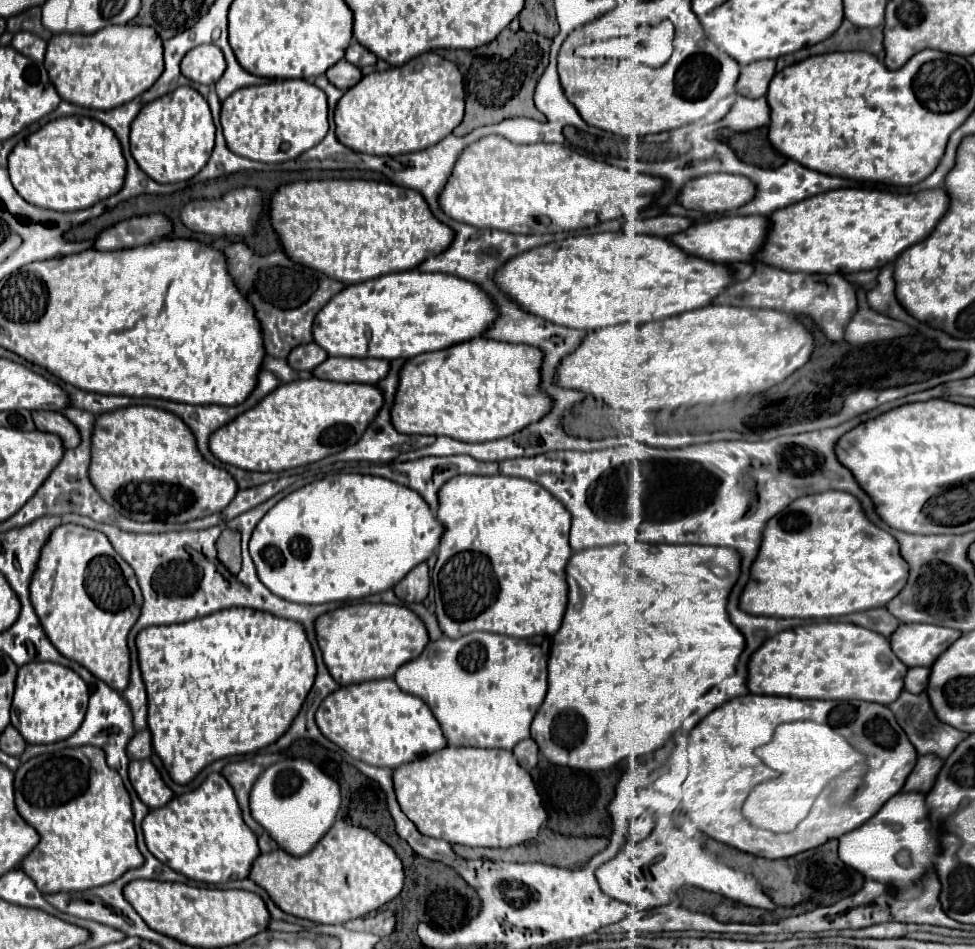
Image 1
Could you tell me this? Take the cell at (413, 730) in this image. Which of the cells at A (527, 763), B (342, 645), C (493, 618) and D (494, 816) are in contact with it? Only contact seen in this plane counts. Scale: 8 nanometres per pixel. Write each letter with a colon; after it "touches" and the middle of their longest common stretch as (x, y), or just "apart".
A: apart
B: touches (366, 680)
C: apart
D: touches (421, 757)

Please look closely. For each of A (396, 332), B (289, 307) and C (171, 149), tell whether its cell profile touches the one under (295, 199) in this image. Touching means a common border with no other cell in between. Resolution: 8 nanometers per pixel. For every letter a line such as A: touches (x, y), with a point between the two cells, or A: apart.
A: touches (381, 276)
B: touches (315, 269)
C: apart

